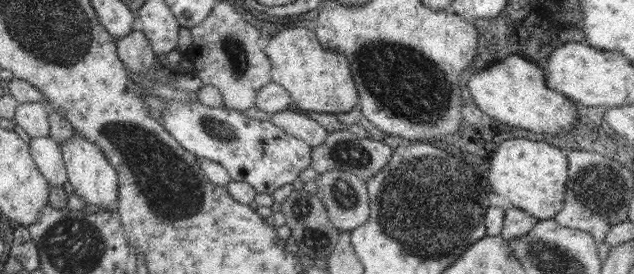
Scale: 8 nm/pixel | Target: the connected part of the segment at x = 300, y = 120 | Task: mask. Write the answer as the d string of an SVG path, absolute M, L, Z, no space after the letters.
M290 109L272 113L268 121L274 122L285 133L302 139L312 147L320 146L329 135L328 131L310 116L301 112L293 112Z

